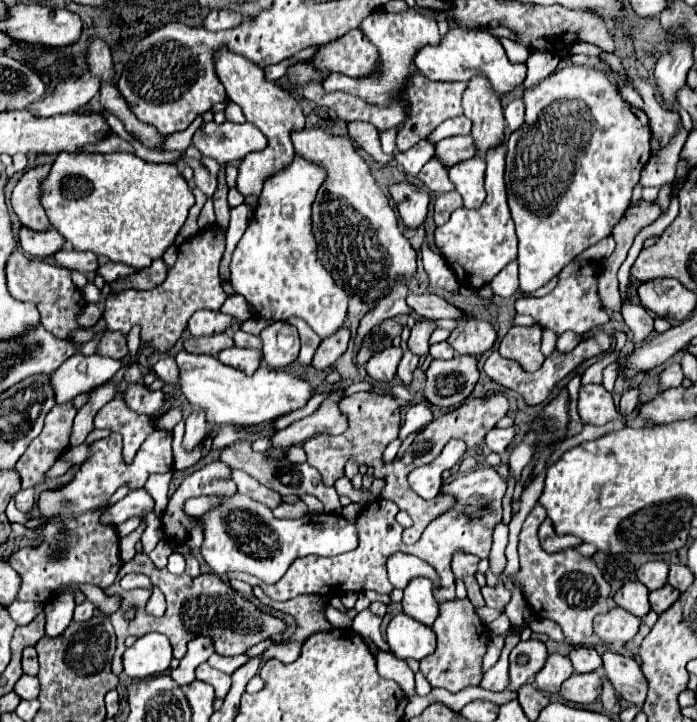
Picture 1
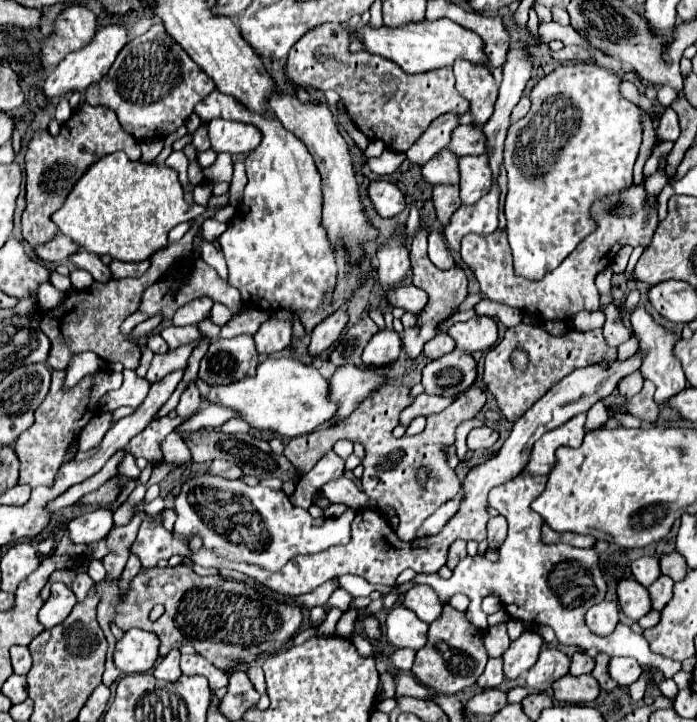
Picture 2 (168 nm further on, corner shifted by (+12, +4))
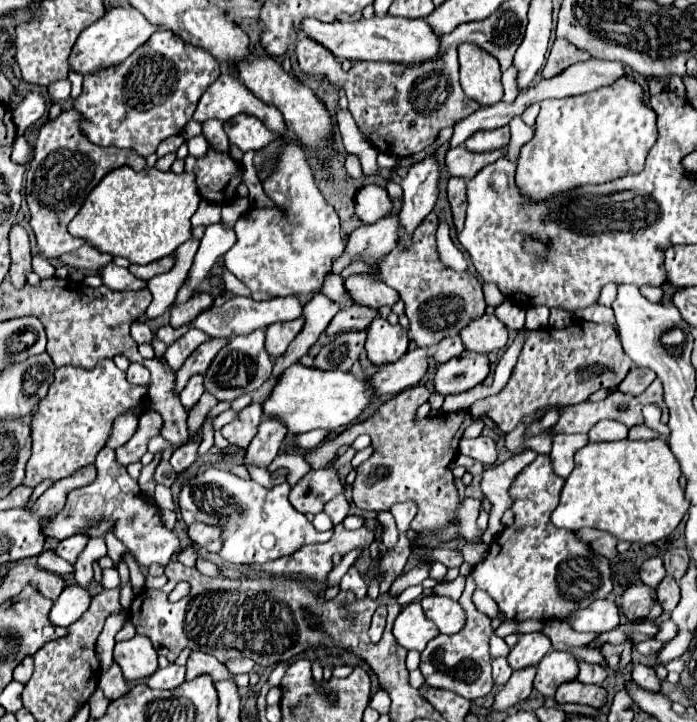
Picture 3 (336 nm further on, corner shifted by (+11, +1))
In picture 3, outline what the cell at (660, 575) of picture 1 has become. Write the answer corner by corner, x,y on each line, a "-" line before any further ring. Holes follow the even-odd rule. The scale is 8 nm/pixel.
657,556
657,558
649,558
643,562
641,570
639,570
639,578
643,584
651,586
651,588
657,588
661,584
661,580
665,578
665,568
663,568
663,560

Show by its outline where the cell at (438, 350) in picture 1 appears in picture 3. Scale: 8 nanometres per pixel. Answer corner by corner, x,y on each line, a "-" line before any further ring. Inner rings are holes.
449,336
449,338
441,340
441,342
433,348
433,358
441,364
441,362
447,362
447,360
459,356
463,350
465,350
463,340
461,340
459,336

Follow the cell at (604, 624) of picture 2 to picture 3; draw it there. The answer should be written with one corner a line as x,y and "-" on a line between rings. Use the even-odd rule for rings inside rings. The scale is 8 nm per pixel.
597,600
579,612
573,612
565,622
575,632
609,632
619,626
619,608
611,600

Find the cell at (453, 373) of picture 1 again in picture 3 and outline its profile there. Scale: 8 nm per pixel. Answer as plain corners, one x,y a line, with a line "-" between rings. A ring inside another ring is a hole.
465,350
461,356
439,364
435,372
435,390
443,396
461,394
477,384
481,384
491,372
489,358
485,354
475,354

